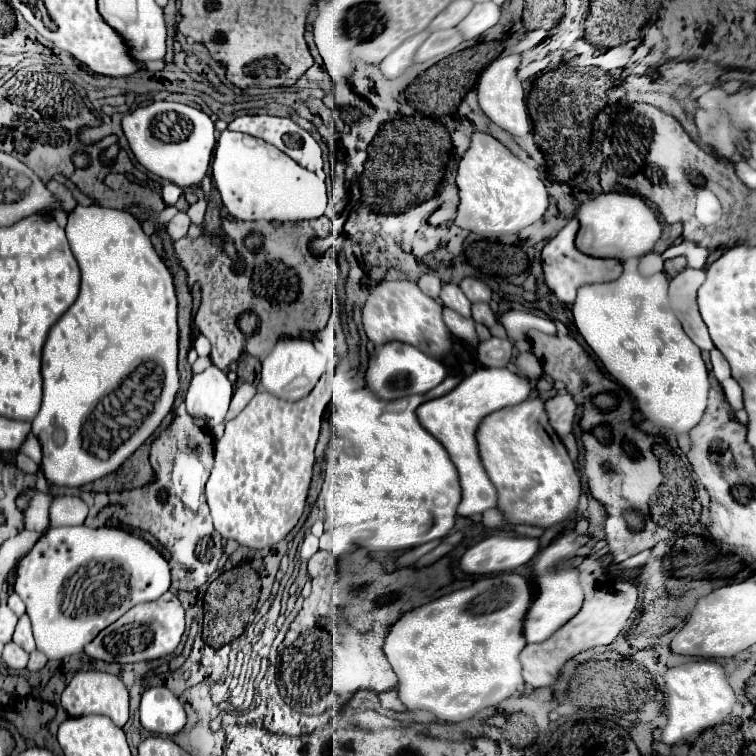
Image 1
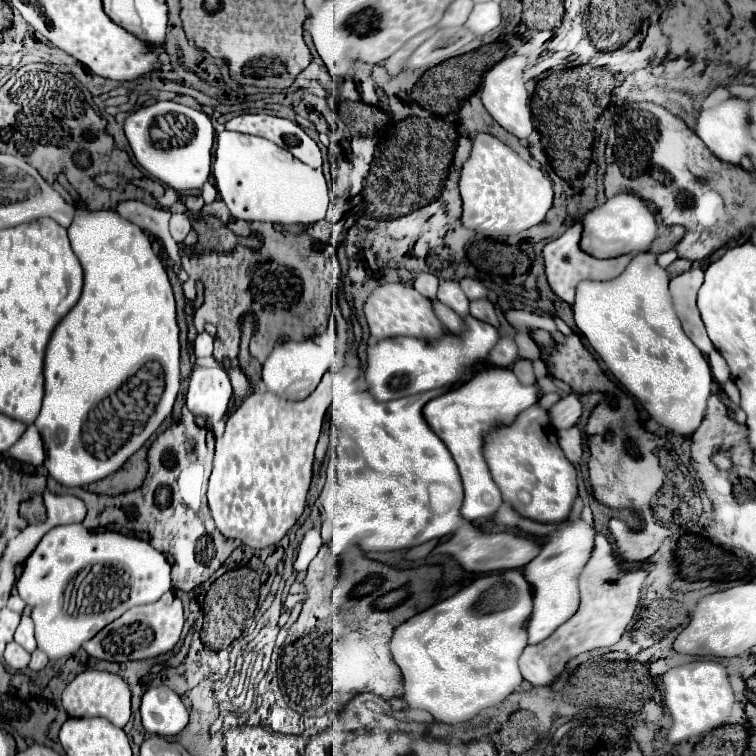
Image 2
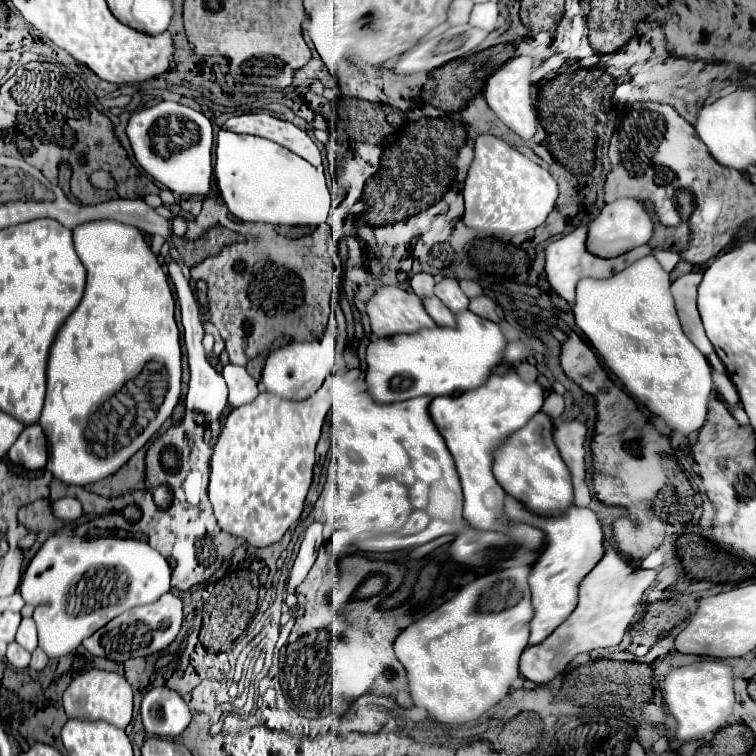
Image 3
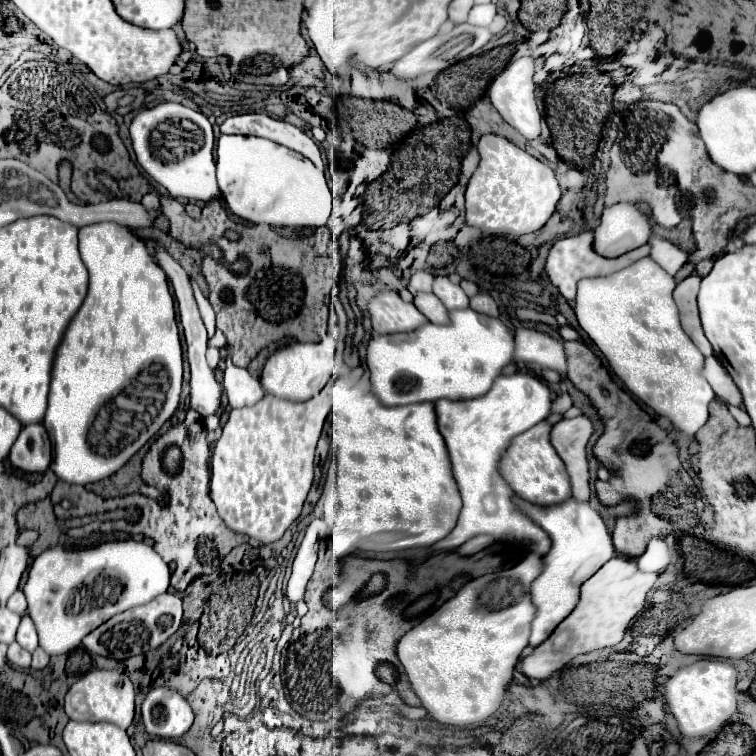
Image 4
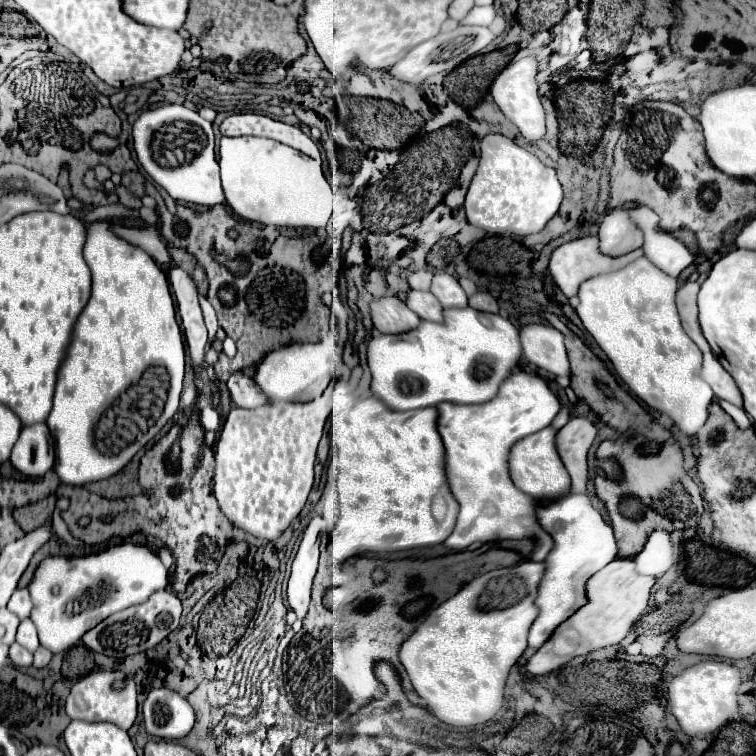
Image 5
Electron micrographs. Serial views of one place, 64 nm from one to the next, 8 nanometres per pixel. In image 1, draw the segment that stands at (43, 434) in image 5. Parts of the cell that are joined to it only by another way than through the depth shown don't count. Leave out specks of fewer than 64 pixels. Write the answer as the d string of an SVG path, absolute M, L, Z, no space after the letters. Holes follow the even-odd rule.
M30 434L30 436L28 436L28 440L20 446L20 450L22 450L24 454L28 454L34 462L38 462L38 464L40 464L40 444L38 444L38 440L34 438L34 434Z

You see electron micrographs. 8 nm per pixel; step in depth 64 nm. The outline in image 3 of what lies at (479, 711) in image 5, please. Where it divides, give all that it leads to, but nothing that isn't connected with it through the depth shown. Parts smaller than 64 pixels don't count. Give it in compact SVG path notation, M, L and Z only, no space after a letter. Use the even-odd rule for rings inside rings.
M516 566L478 576L454 598L398 634L394 640L394 652L406 670L414 706L428 710L428 714L442 724L466 724L480 718L488 708L498 704L514 688L514 684L518 684L518 658L528 646L528 622L532 620L530 588L526 580L528 572L530 566Z

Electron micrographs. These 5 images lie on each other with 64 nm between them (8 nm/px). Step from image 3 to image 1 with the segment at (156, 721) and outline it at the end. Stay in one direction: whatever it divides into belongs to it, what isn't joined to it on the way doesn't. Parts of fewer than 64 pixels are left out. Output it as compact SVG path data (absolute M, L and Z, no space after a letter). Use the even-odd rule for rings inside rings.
M166 686L148 688L140 702L140 722L148 732L172 736L184 728L186 712Z

